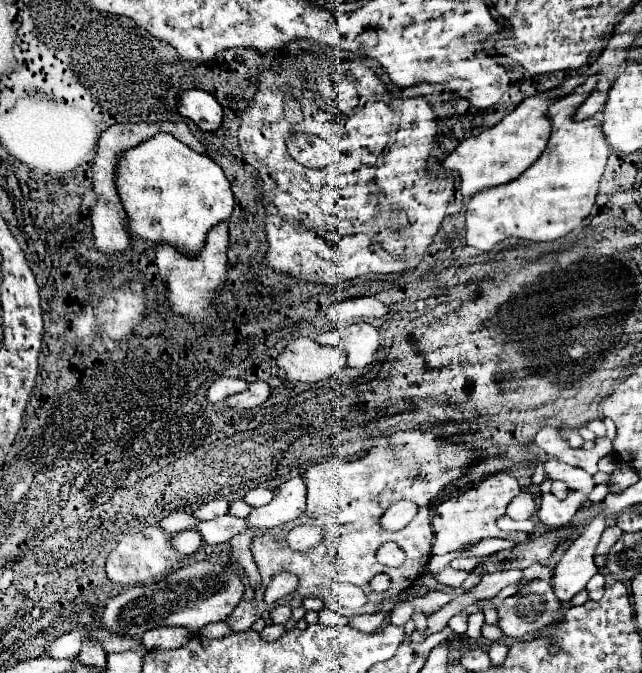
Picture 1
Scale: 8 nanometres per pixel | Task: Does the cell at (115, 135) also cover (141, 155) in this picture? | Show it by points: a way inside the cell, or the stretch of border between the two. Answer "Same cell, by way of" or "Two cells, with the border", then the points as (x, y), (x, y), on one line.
Two cells, with the border (118, 162), (122, 154), (126, 153), (126, 150), (135, 148), (151, 138)

